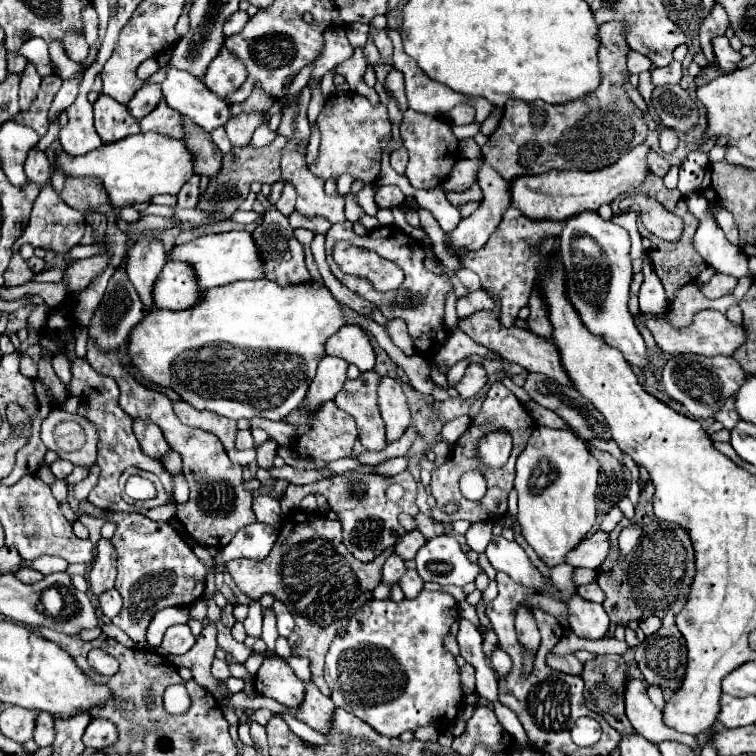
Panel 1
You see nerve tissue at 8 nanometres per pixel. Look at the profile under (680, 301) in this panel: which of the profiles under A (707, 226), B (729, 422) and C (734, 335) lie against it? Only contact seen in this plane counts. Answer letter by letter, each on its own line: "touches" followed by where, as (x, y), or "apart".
A: touches (746, 277)
B: apart
C: touches (693, 317)

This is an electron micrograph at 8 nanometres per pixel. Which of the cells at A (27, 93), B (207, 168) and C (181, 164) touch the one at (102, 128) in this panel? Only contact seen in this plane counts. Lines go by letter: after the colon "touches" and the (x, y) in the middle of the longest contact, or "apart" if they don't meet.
A: apart
B: apart
C: touches (121, 139)

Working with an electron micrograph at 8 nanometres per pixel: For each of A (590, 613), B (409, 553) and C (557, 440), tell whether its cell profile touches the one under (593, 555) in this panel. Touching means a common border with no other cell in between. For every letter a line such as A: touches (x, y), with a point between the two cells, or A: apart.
A: apart
B: apart
C: touches (573, 549)

